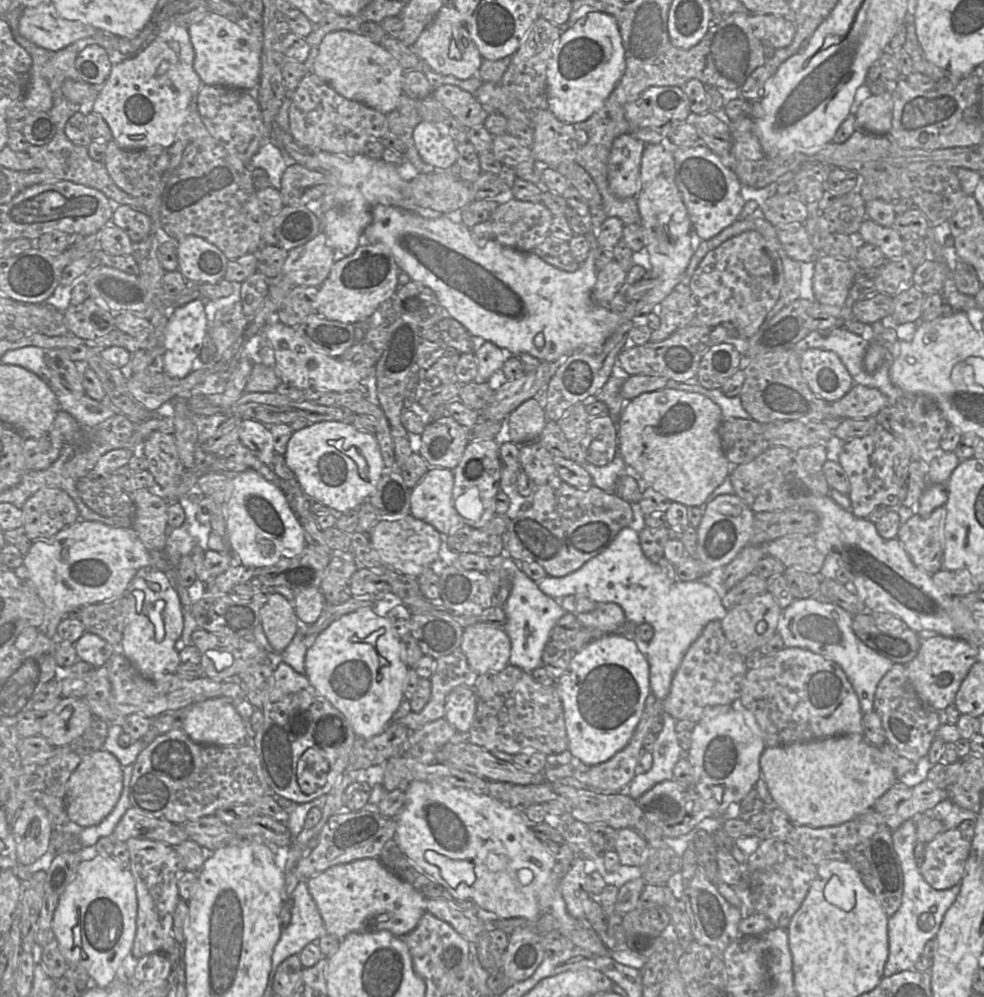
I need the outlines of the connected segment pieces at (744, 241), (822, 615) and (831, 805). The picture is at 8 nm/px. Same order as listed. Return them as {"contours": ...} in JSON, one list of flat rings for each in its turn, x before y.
{"contours":[[[756,230,727,239,710,250,691,278,691,293,697,317,710,328,732,324,738,334,749,339,776,304,784,284,779,254]],[[814,597,794,599,781,612,778,628,784,647,798,647,837,663,851,683,863,714,874,710,877,686,893,663,866,646,854,633,852,615,841,607]],[[863,734,844,735,821,740,766,747,760,756,760,769,777,807,796,824,813,828,837,826,872,808,895,782,895,775,882,761,879,747,868,743]]]}

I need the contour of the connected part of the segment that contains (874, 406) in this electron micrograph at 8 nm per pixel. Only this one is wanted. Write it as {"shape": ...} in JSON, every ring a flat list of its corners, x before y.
{"shape":[[854,384,843,398,829,405,830,416,836,420,864,420,875,418,888,402,878,389]]}

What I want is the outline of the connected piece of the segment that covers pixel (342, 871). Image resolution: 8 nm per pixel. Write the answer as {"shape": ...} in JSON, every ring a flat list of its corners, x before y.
{"shape":[[379,858,334,865,307,881,308,890,322,917,325,929,339,940,350,933,387,930,404,938,417,926,426,911,426,901,412,885,387,869]]}

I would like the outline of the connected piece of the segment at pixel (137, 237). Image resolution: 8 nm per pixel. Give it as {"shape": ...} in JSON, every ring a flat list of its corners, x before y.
{"shape":[[115,205,111,220,127,233,132,242,139,242,153,232,150,218,128,205]]}

